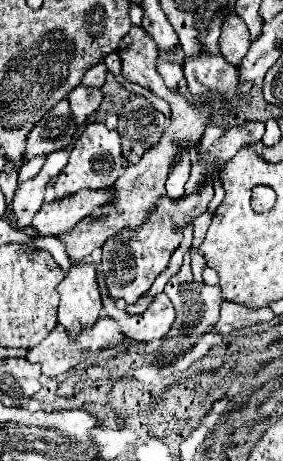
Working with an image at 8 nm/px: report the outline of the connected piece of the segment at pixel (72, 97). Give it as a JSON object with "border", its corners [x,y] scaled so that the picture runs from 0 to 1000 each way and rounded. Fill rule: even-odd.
{"border":[[[269,187],[254,204],[240,204],[247,239],[261,252],[269,269],[290,269],[360,221],[360,200],[346,191],[304,191],[304,187]]]}

